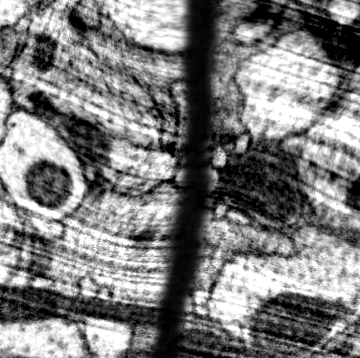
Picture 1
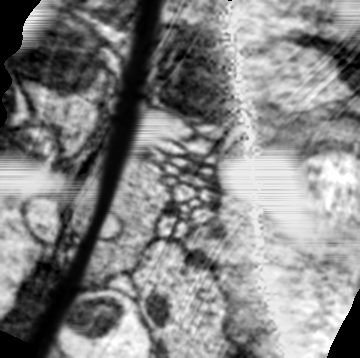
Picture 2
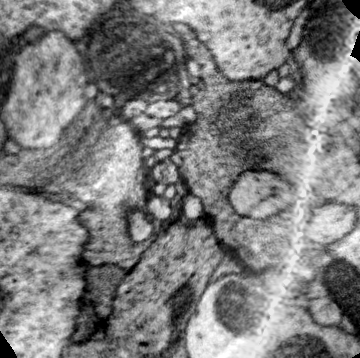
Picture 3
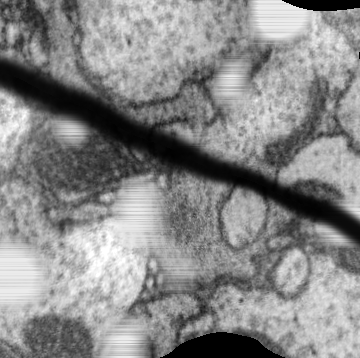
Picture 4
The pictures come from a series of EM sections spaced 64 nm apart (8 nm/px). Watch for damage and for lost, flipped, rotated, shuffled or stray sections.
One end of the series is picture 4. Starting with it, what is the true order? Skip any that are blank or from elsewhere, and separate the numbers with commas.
4, 3, 2, 1

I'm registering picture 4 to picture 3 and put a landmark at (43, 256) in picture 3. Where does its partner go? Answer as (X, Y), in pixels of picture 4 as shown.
(173, 50)

